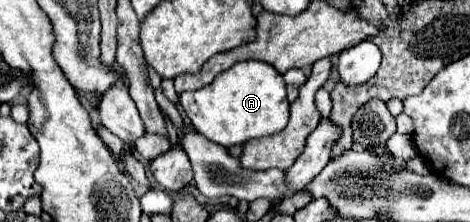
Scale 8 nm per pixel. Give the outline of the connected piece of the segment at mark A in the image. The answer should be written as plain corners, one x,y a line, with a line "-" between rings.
241,61
217,75
213,83
191,93
181,93
181,105
195,129
221,147
241,145
255,137
279,133
289,121
283,75
261,61

